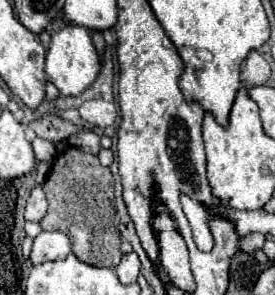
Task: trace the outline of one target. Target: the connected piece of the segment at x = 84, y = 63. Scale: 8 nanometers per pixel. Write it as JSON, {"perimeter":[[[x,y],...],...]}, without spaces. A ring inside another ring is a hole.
{"perimeter":[[[65,24],[59,32],[51,34],[45,72],[49,74],[49,80],[57,86],[57,90],[63,96],[79,96],[89,84],[93,84],[99,74],[99,56],[93,46],[91,32],[83,26]]]}

